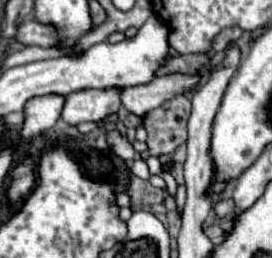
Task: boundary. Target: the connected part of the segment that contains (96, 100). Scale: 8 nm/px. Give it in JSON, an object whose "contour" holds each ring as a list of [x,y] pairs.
{"contour":[[[122,87],[74,91],[66,97],[62,119],[70,125],[80,125],[82,121],[100,121],[104,115],[122,107],[120,93]]]}

